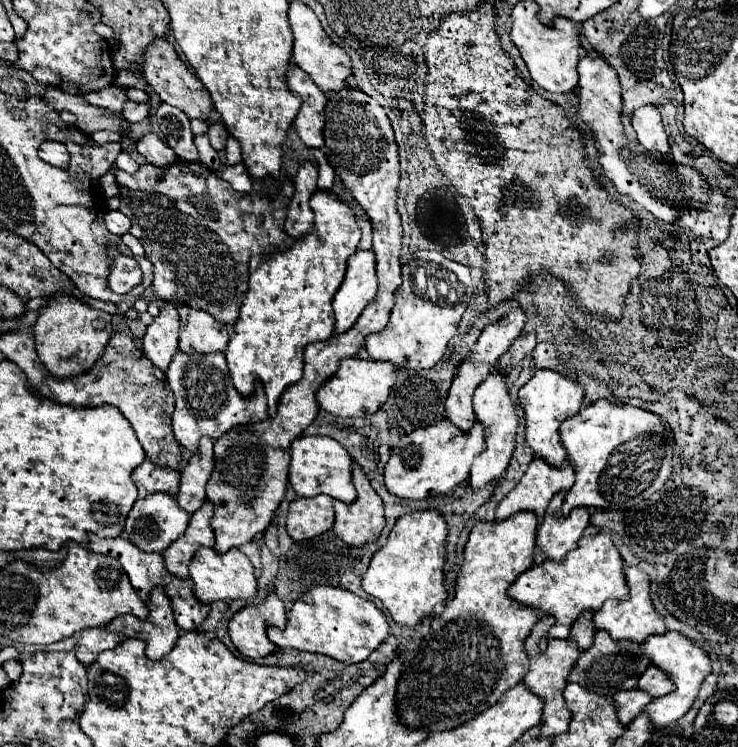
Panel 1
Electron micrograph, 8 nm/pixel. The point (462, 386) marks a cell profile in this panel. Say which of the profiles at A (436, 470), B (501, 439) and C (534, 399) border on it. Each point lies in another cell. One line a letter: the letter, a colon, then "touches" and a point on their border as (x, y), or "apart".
A: touches (457, 426)
B: touches (475, 390)
C: apart

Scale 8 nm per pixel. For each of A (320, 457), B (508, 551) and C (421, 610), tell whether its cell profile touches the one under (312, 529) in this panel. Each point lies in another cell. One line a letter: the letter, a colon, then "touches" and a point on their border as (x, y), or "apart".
A: touches (316, 495)
B: apart
C: apart

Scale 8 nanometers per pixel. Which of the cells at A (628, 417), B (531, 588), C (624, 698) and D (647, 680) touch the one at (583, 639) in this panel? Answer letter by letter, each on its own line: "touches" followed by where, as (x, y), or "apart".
A: apart
B: touches (576, 620)
C: apart
D: apart

